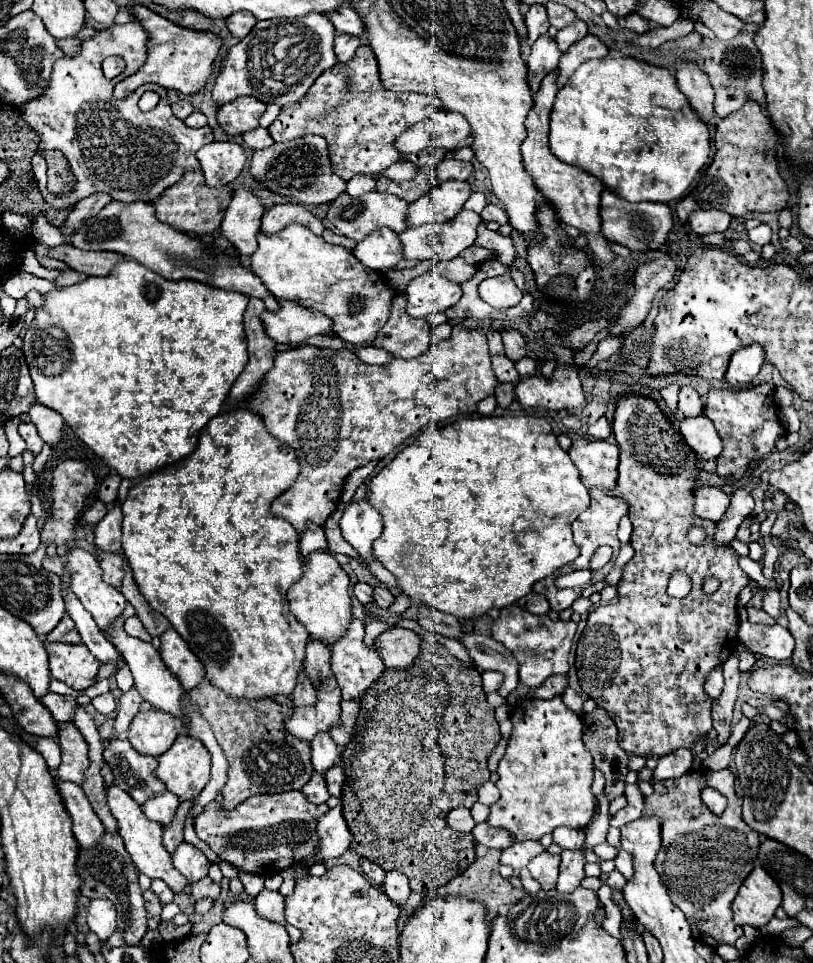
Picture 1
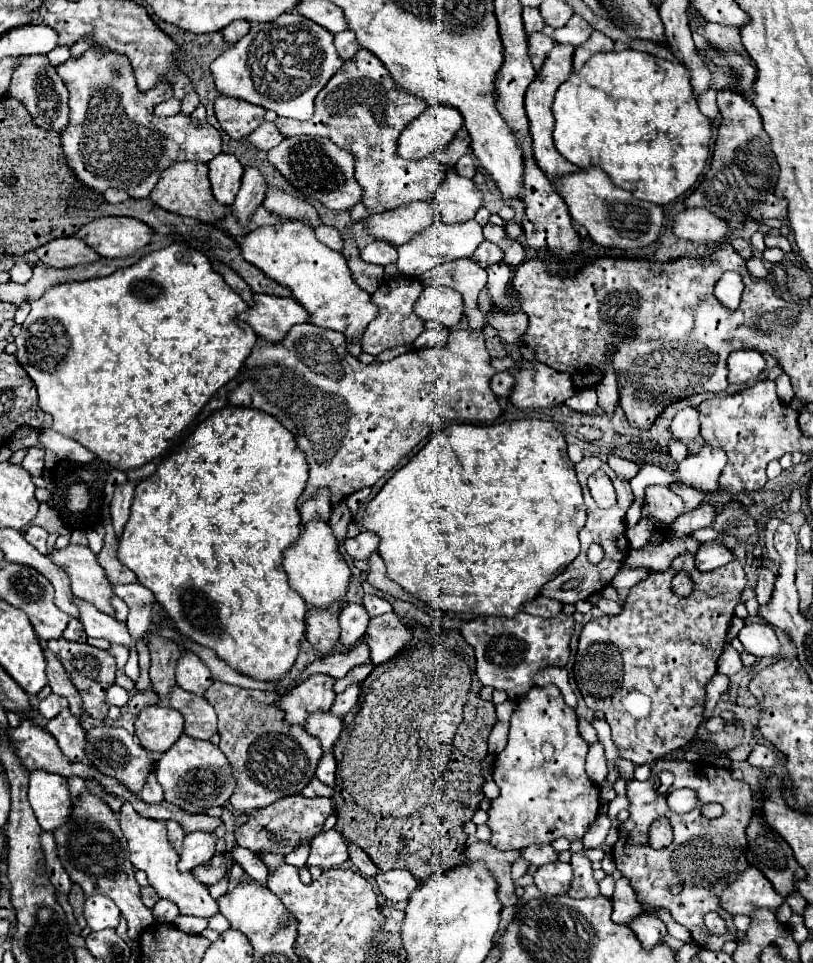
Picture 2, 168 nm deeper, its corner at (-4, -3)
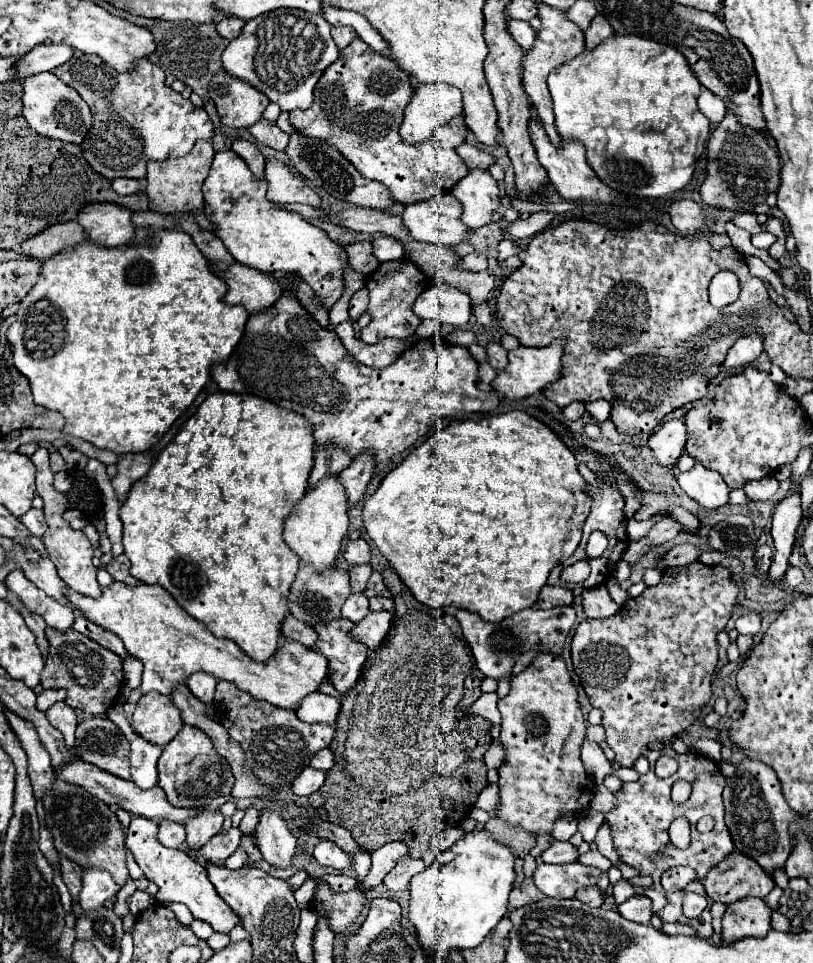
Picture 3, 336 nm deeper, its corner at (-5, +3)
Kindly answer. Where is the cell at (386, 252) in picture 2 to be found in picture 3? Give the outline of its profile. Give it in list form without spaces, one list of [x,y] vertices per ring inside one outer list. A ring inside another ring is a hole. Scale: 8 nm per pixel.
[[[387,235],[375,237],[375,239],[371,241],[371,245],[373,245],[373,255],[375,255],[381,263],[403,257],[403,245],[401,245],[399,241],[395,241],[393,237],[387,237]]]

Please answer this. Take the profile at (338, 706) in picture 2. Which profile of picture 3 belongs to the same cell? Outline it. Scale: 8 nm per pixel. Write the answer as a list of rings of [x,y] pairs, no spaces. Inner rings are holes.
[[[343,617],[327,625],[315,625],[313,629],[319,637],[311,649],[323,653],[329,659],[327,677],[331,679],[333,687],[345,695],[357,683],[361,667],[367,659],[367,647],[363,643],[351,641],[349,633],[353,623]]]

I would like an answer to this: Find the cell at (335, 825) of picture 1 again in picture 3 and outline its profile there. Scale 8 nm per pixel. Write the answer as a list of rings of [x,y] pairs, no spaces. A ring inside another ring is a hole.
[[[321,841],[321,843],[317,843],[317,847],[315,847],[315,851],[313,851],[313,857],[315,857],[321,865],[327,865],[327,867],[333,867],[333,869],[345,869],[345,867],[353,865],[351,855],[347,855],[341,847],[337,847],[337,845],[331,843],[331,841]]]

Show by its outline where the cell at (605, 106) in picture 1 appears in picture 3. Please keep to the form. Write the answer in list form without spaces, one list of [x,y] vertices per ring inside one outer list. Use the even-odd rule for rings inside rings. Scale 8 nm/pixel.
[[[611,35],[601,41],[599,47],[591,51],[585,49],[553,69],[547,81],[553,97],[557,131],[565,139],[577,139],[585,145],[589,165],[607,187],[625,195],[655,199],[679,191],[691,181],[695,153],[700,149],[697,143],[705,145],[711,133],[711,123],[697,107],[701,83],[677,49],[643,37]]]

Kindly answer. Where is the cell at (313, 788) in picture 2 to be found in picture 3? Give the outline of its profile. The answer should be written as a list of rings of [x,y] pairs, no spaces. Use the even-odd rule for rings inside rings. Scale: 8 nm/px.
[[[307,767],[307,769],[303,769],[303,773],[299,773],[299,777],[293,779],[291,789],[295,795],[307,797],[307,795],[315,793],[323,783],[325,783],[325,773],[317,771],[313,767]]]

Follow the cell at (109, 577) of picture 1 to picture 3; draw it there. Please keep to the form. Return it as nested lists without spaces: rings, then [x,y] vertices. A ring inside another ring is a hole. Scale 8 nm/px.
[[[121,553],[119,557],[115,557],[115,559],[107,565],[107,571],[109,571],[109,575],[111,575],[115,581],[121,581],[121,583],[125,583],[125,585],[135,587],[135,585],[139,585],[141,581],[135,579],[135,577],[129,573],[129,567],[131,567],[131,561],[127,559],[127,555]]]

